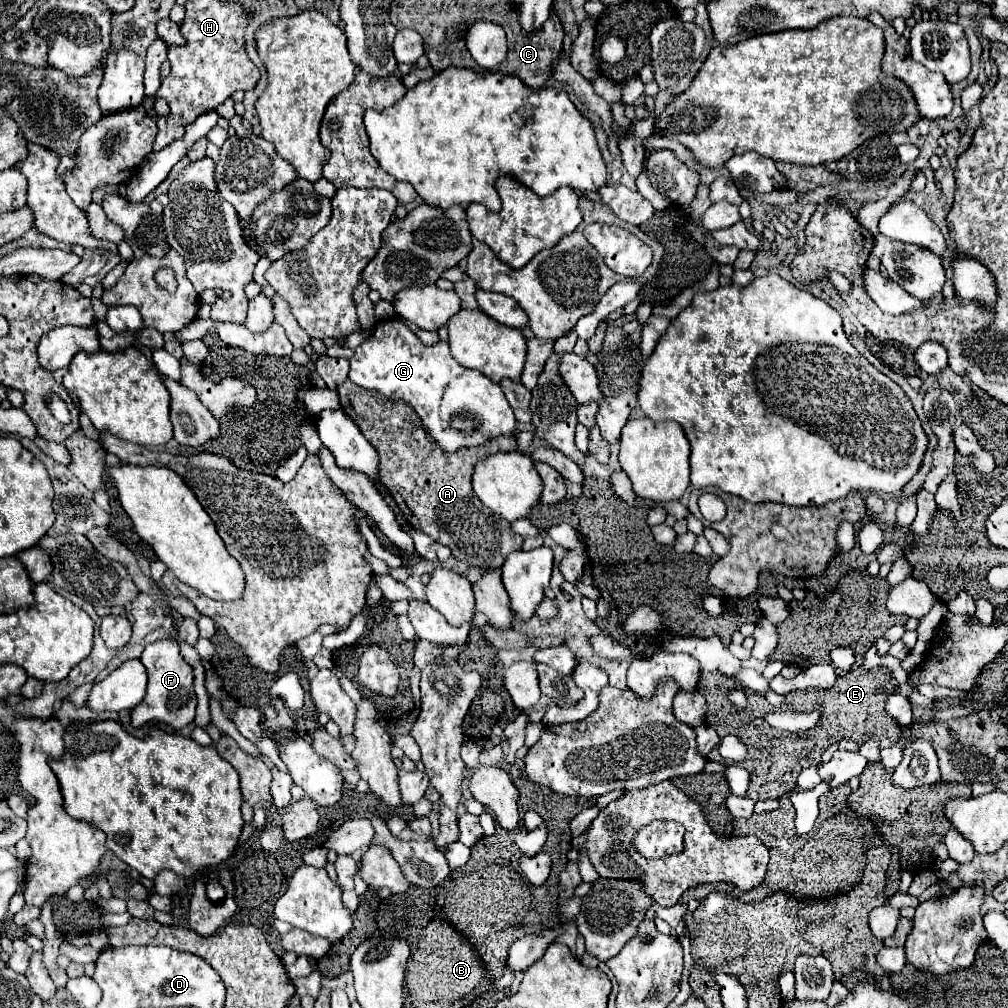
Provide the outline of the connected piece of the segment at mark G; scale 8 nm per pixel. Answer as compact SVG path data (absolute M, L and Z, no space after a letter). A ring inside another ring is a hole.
M384 318L376 322L376 332L354 350L354 356L350 358L350 374L348 378L366 388L366 390L378 390L384 396L392 400L404 400L408 402L418 416L422 418L426 430L434 438L434 442L444 448L444 450L458 450L462 446L478 446L484 444L486 440L498 436L498 434L514 434L516 428L516 418L512 414L512 408L508 406L504 392L500 390L498 384L492 380L484 378L476 370L468 370L460 366L452 354L448 342L436 342L432 346L426 346L420 342L420 338L398 318Z

